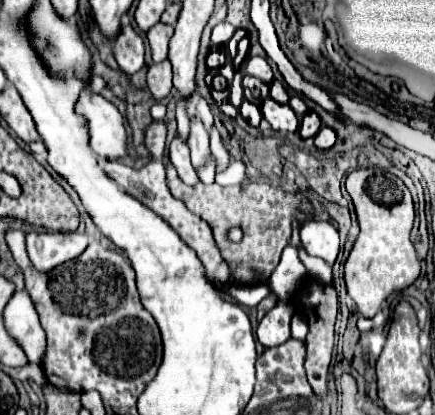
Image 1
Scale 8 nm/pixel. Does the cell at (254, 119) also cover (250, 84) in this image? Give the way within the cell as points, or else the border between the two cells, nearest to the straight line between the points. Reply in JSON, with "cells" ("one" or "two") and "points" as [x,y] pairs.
{"cells":"two","points":[[245,100],[250,101],[255,105],[261,106]]}

